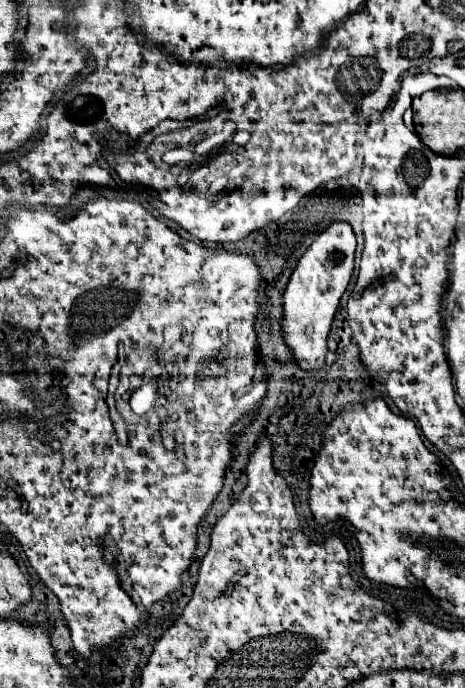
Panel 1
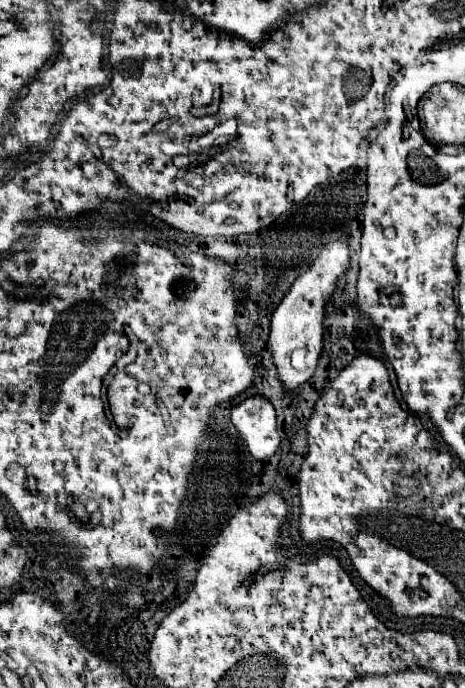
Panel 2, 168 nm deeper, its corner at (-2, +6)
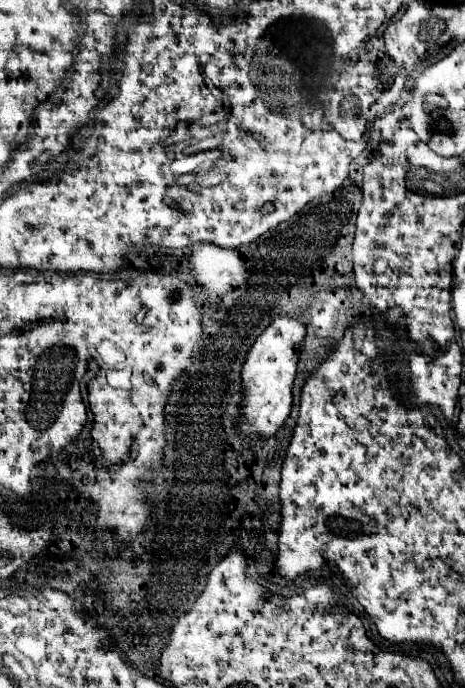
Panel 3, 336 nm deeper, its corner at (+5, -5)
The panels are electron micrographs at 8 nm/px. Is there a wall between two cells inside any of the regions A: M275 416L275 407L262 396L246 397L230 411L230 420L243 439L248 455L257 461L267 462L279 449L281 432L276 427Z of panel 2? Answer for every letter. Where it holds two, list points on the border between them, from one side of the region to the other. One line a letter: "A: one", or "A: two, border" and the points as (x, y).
A: one

